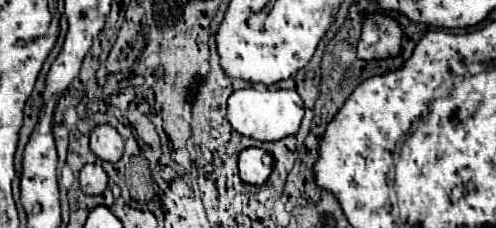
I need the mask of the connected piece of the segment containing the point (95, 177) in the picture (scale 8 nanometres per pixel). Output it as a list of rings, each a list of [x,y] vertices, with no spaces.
[[[89,163],[79,173],[81,191],[85,195],[101,195],[107,189],[107,181],[109,181],[109,177],[99,163]]]

